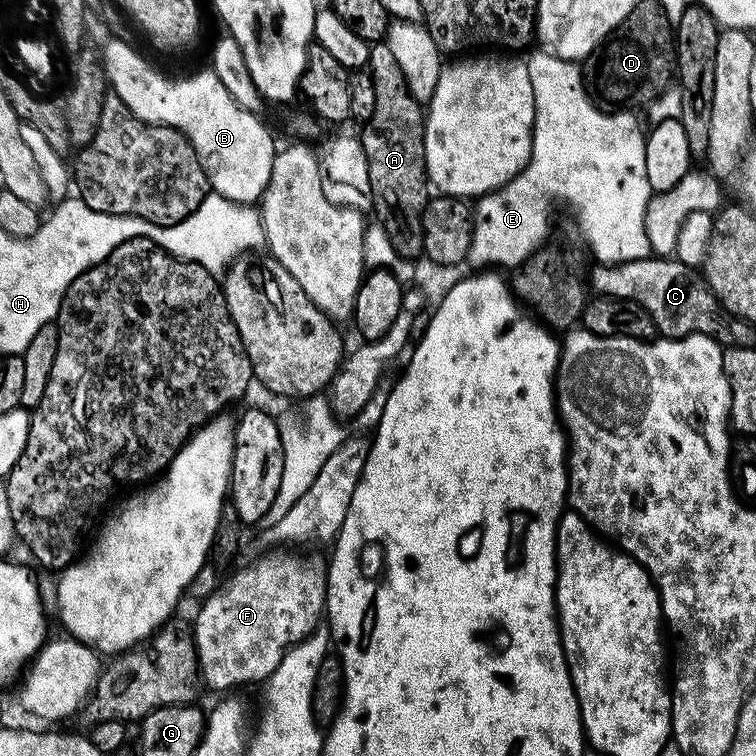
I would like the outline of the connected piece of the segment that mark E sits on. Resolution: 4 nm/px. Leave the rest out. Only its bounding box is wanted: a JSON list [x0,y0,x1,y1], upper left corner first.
[468,50,654,270]

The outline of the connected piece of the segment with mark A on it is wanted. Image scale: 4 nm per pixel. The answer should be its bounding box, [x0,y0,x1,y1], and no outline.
[358,43,430,262]

